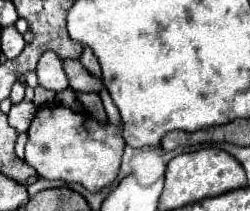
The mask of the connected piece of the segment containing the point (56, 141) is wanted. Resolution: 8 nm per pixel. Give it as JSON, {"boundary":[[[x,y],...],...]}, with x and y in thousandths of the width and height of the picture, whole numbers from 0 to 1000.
{"boundary":[[[192,502],[160,512],[120,588],[96,758],[192,853],[312,863],[360,910],[392,910],[472,834],[488,711],[488,616],[448,607],[448,588],[408,597],[352,540],[288,531],[256,502]]]}

